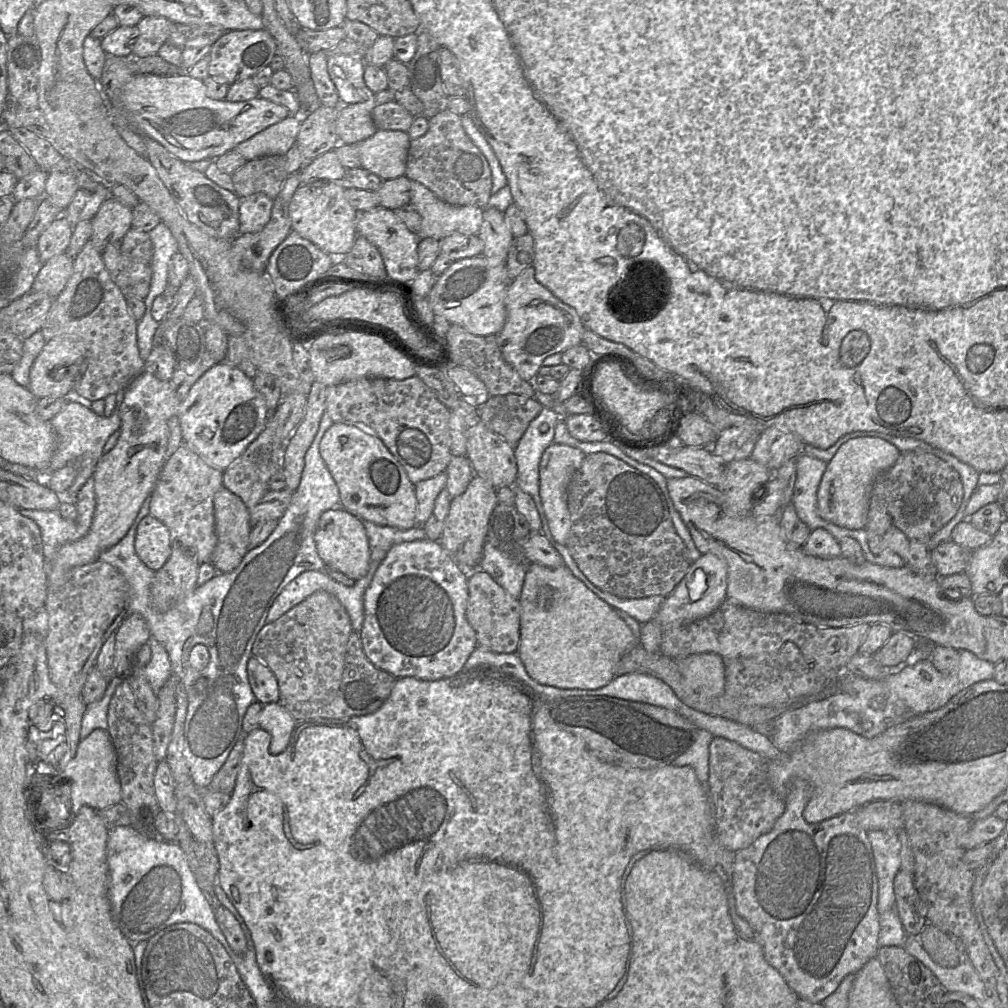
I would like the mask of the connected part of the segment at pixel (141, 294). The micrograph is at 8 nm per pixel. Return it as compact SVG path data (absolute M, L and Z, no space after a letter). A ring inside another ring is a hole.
M120 243L108 244L102 252L102 258L112 281L125 298L146 298L152 278L151 264L136 262L123 254Z

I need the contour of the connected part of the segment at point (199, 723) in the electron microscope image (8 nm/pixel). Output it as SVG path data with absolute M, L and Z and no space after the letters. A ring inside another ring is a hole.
M325 411L322 415L319 429L317 431L317 434L310 445L309 449L307 450L305 454L305 466L303 469L302 477L301 477L301 482L298 487L298 489L293 493L291 503L289 507L287 508L286 512L284 513L283 517L278 521L278 524L273 531L273 533L259 546L250 549L246 555L244 556L242 562L240 565L235 568L233 571L225 574L220 574L218 573L214 578L212 578L210 581L205 583L202 586L198 586L194 589L194 591L181 603L179 604L175 609L169 610L166 613L160 613L158 612L151 600L151 593L150 593L150 588L151 584L155 578L156 572L148 568L138 557L135 551L135 537L136 537L136 531L138 528L139 523L141 520L150 515L150 500L151 500L151 495L146 498L144 501L136 519L134 520L131 528L129 529L128 533L126 536L116 545L113 547L103 551L98 560L104 561L106 563L111 564L113 567L115 567L126 579L127 584L128 584L128 599L127 599L127 615L128 614L139 614L141 615L151 632L151 636L154 637L157 641L159 641L166 649L169 660L171 663L171 673L174 676L177 676L179 679L179 682L184 686L184 689L187 693L187 698L188 698L188 705L187 705L187 713L186 713L186 718L184 722L184 730L183 730L183 737L184 737L184 742L183 742L183 756L186 759L186 762L189 767L189 772L191 775L191 778L193 780L193 783L199 790L205 790L208 788L210 782L212 781L213 777L216 775L216 773L221 769L221 767L224 765L226 762L227 757L229 756L231 750L235 746L236 742L240 738L242 732L243 732L243 718L244 715L248 709L248 707L257 702L255 695L253 694L253 691L251 689L251 686L248 681L248 675L247 675L247 664L249 659L253 656L252 655L252 647L254 644L254 641L260 632L260 630L267 624L266 623L266 618L268 615L268 612L273 605L274 601L276 598L280 595L280 593L284 590L284 588L291 582L293 581L296 577L298 577L300 574L307 572L307 571L326 571L327 567L323 560L320 558L318 555L317 549L316 549L316 544L314 540L314 535L315 531L317 528L318 521L321 517L321 515L330 509L334 508L339 508L340 506L340 495L339 495L339 489L338 486L333 479L331 473L329 472L327 466L325 465L320 452L319 452L319 444L321 442L321 439L323 438L323 435L327 431L327 429L333 424L332 419L328 415L328 413ZM196 645L203 645L207 648L208 653L209 653L209 661L207 666L202 670L202 671L194 671L192 670L189 665L188 665L188 659L190 656L190 653L192 649Z

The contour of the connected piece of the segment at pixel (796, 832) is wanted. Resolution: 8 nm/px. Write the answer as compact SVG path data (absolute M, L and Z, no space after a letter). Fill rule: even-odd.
M804 780L792 782L787 796L783 799L785 810L768 833L760 836L750 846L736 852L732 874L732 887L738 914L744 918L754 930L765 955L766 960L784 978L788 986L801 998L812 1003L821 1003L833 993L845 976L855 974L879 950L878 936L880 930L878 902L878 879L872 846L867 832L855 823L853 813L844 813L820 823L809 824L805 821L803 812L813 795L812 786Z

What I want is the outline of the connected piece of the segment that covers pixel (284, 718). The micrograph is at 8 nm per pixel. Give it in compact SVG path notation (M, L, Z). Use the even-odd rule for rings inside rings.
M281 703L263 706L259 716L259 727L271 735L270 753L278 755L288 746L297 721Z

